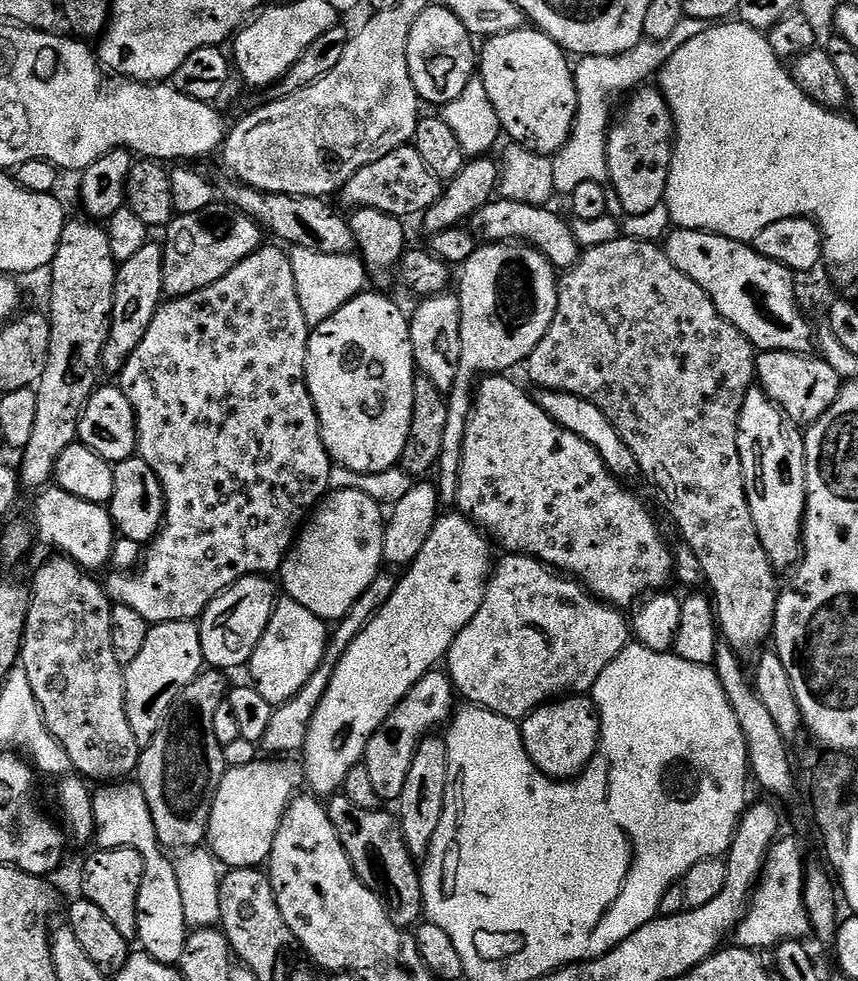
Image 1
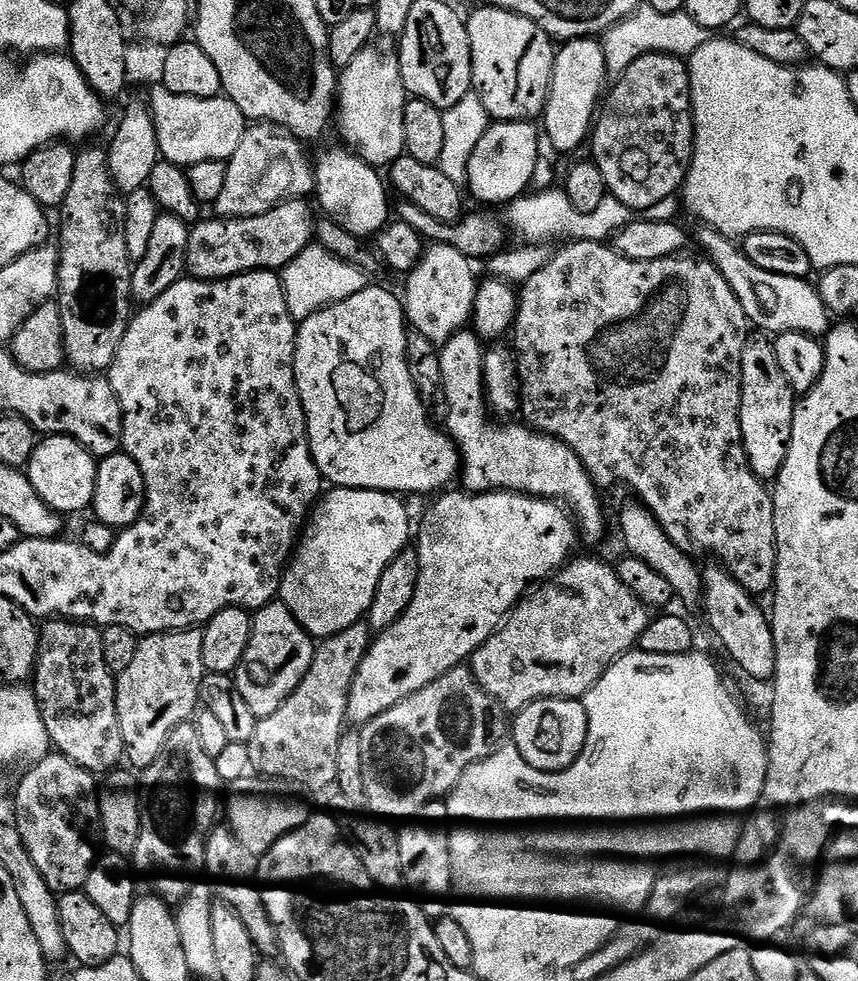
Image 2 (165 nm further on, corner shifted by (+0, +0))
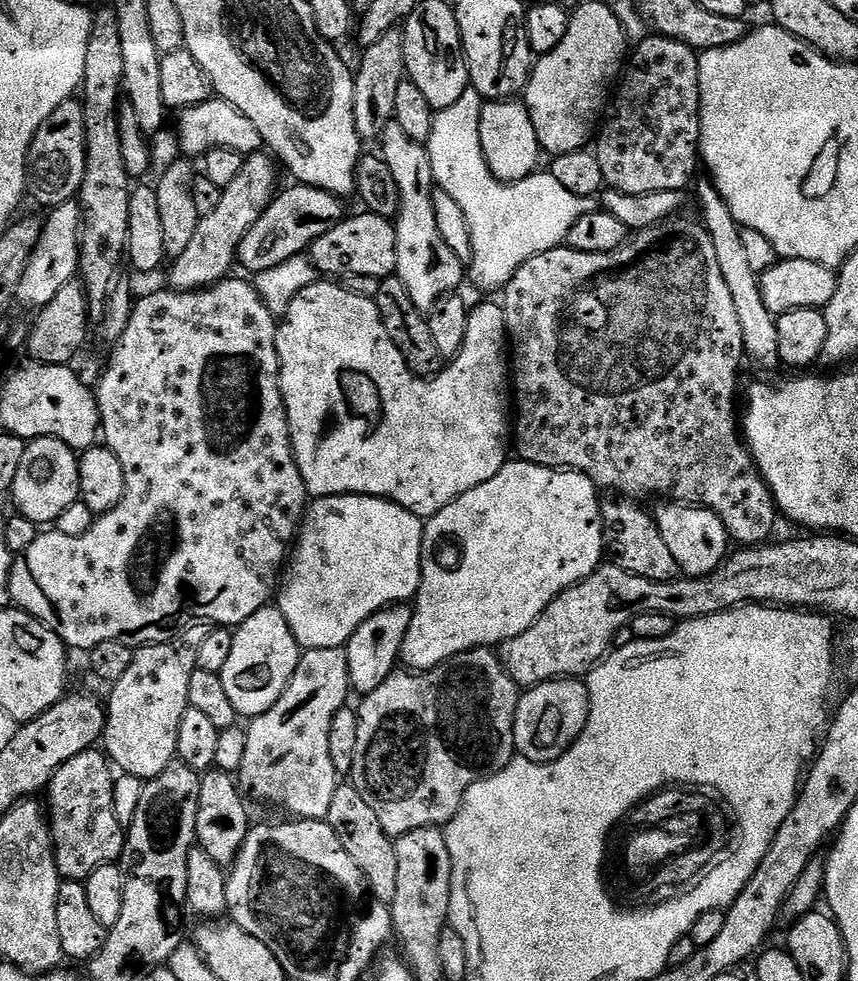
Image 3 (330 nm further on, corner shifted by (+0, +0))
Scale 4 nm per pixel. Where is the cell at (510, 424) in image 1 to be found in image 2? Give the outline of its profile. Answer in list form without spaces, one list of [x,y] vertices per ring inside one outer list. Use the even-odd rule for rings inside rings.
[[[465,330],[453,334],[440,348],[440,361],[442,362],[442,404],[448,407],[448,425],[446,425],[446,431],[456,444],[456,449],[460,452],[460,471],[458,476],[461,481],[464,479],[463,487],[469,492],[507,490],[509,492],[522,492],[527,496],[539,496],[545,500],[563,502],[570,509],[571,515],[578,521],[579,535],[583,537],[583,539],[585,536],[592,544],[598,543],[604,536],[604,504],[600,501],[600,496],[602,496],[601,489],[596,487],[596,483],[592,481],[592,475],[586,470],[586,466],[580,461],[578,454],[574,454],[574,450],[570,450],[570,446],[566,446],[566,442],[562,442],[553,436],[547,436],[544,432],[538,432],[535,428],[524,422],[519,422],[520,424],[504,424],[508,422],[498,422],[502,424],[495,424],[495,422],[491,420],[493,417],[490,415],[490,407],[486,399],[486,389],[484,387],[485,349],[483,347],[480,348],[480,344],[482,345],[481,337],[477,336],[475,331]]]

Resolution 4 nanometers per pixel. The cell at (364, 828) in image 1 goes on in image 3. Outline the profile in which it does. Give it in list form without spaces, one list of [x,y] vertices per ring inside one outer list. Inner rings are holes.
[[[341,783],[334,790],[334,798],[330,801],[330,814],[326,823],[338,834],[338,842],[354,858],[354,866],[362,870],[368,891],[378,902],[391,906],[394,894],[398,894],[398,854],[393,837],[382,830],[382,822],[378,822],[378,814],[370,810],[370,805],[358,794],[351,783]]]

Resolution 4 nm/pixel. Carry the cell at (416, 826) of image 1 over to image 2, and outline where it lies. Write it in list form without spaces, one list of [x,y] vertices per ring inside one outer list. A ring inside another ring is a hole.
[[[443,799],[429,800],[418,813],[419,819],[415,822],[408,822],[399,829],[398,835],[400,838],[400,853],[402,854],[402,870],[404,871],[404,884],[407,887],[412,887],[414,891],[420,896],[429,896],[430,899],[425,902],[423,915],[428,918],[440,918],[445,915],[446,904],[440,899],[443,898],[447,892],[453,891],[454,885],[452,882],[452,863],[450,862],[450,846],[448,845],[449,833],[444,832],[444,828],[440,823],[445,823],[448,820],[448,805]]]

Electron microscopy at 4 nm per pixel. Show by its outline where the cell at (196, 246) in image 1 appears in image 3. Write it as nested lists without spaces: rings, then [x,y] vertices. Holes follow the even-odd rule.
[[[297,183],[296,188],[277,191],[268,209],[250,226],[250,230],[242,238],[238,253],[239,267],[244,267],[249,274],[262,270],[270,270],[270,266],[278,266],[278,262],[286,262],[290,258],[307,253],[312,243],[326,230],[345,219],[346,211],[341,197],[330,194],[321,188],[312,188],[308,184]]]

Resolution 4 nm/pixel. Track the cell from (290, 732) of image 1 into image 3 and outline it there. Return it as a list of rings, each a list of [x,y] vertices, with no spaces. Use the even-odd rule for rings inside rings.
[[[309,648],[301,655],[298,666],[278,702],[261,716],[251,717],[246,728],[246,755],[238,773],[240,791],[249,801],[273,804],[292,818],[327,821],[330,801],[338,787],[334,762],[330,759],[330,722],[334,714],[349,703],[348,663],[344,648]]]

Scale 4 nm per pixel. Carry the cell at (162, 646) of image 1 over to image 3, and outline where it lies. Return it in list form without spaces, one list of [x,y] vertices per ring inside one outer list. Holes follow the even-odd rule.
[[[197,622],[175,640],[137,647],[125,676],[111,685],[102,748],[123,775],[147,782],[177,759],[178,726],[182,726],[182,714],[189,708],[190,676],[197,669],[198,646],[202,646],[208,631],[207,623]]]

